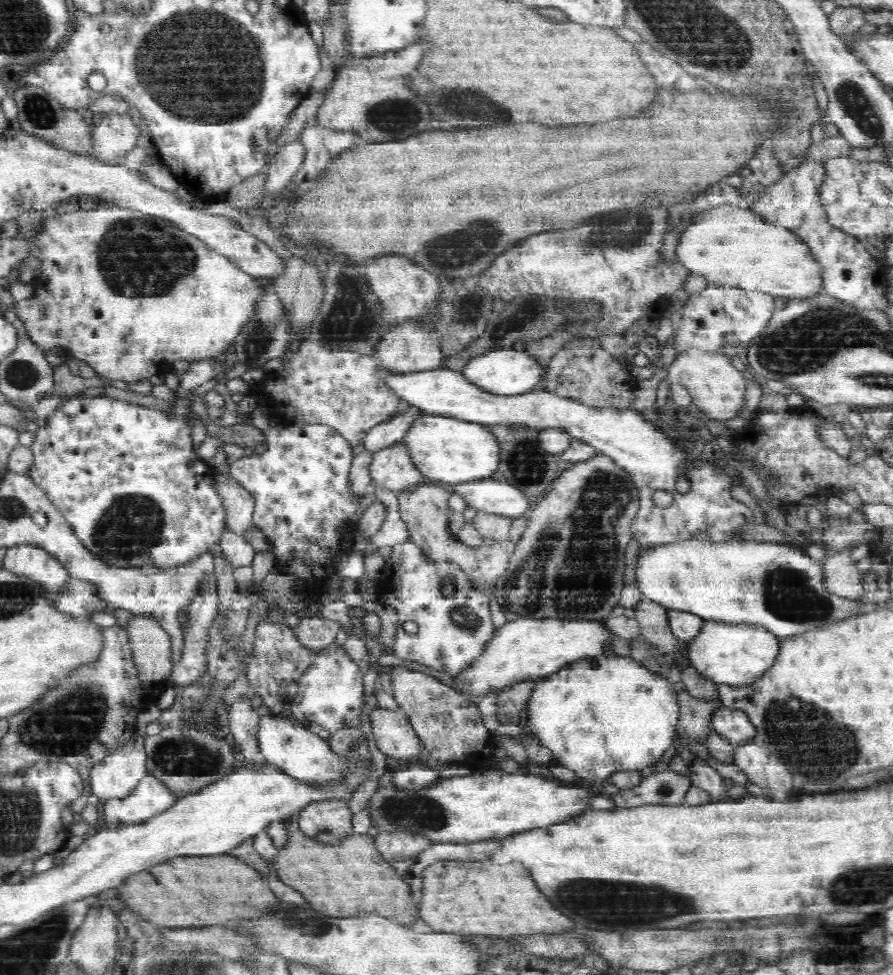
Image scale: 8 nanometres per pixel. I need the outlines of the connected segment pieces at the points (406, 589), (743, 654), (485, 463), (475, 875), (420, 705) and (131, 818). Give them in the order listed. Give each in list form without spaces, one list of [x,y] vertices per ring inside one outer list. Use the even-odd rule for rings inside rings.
[[[403,542],[393,546],[389,557],[392,592],[388,604],[398,614],[398,632],[393,654],[446,672],[456,678],[478,663],[486,654],[488,644],[499,629],[494,626],[490,612],[490,598],[480,590],[476,581],[463,571],[454,560],[434,560],[414,542]],[[453,572],[458,583],[456,600],[443,600],[441,596],[442,574]],[[414,621],[418,625],[415,634],[406,633],[403,624]]]
[[[706,621],[700,634],[687,643],[685,659],[714,682],[746,685],[760,678],[772,667],[780,654],[781,639],[763,627],[730,625],[719,621]]]
[[[424,414],[406,433],[404,440],[414,453],[415,463],[426,481],[454,484],[492,476],[500,466],[500,444],[492,430],[484,424],[460,420],[454,416]]]
[[[438,862],[438,864],[432,864],[426,871],[424,871],[424,896],[420,898],[419,904],[419,917],[427,922],[429,926],[432,926],[434,932],[454,932],[462,935],[474,935],[474,934],[492,934],[492,936],[532,936],[532,934],[546,934],[546,935],[561,935],[562,933],[568,933],[570,931],[577,932],[578,930],[572,930],[574,926],[579,926],[570,920],[568,916],[564,916],[558,908],[554,908],[548,898],[536,888],[530,872],[518,864],[518,866],[496,866],[496,864],[488,864],[488,862]]]
[[[402,667],[393,668],[391,688],[395,700],[423,741],[426,754],[434,760],[441,763],[454,762],[460,756],[479,750],[481,745],[491,740],[476,703],[454,686],[443,684],[436,677]]]
[[[146,773],[128,796],[107,799],[104,805],[106,824],[116,828],[122,824],[144,822],[168,810],[180,799],[182,796],[170,784]]]

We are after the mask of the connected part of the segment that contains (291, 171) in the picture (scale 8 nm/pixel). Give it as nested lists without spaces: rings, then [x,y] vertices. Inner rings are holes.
[[[302,134],[296,136],[292,142],[278,147],[265,169],[268,176],[267,194],[276,195],[280,193],[304,166],[306,159],[306,147],[302,141]]]

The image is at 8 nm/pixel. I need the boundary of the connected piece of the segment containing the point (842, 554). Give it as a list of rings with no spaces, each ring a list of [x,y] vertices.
[[[851,549],[830,553],[822,560],[828,589],[845,598],[862,598],[866,594],[862,584],[862,574],[856,561],[850,558]]]

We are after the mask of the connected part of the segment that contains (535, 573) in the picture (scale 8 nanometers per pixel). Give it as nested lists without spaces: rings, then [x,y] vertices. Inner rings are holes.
[[[603,452],[593,453],[586,460],[572,462],[570,468],[563,470],[554,480],[552,490],[544,496],[542,502],[538,502],[536,506],[531,506],[527,513],[527,524],[520,540],[515,546],[515,551],[512,553],[508,568],[498,577],[496,584],[493,587],[494,593],[502,612],[506,616],[507,621],[515,620],[517,617],[560,617],[568,620],[606,620],[614,616],[614,608],[620,605],[620,596],[624,588],[624,570],[625,570],[625,552],[628,542],[631,541],[628,534],[628,524],[632,522],[634,514],[638,512],[639,500],[636,495],[636,489],[632,486],[632,481],[628,475],[624,474],[621,468]]]

